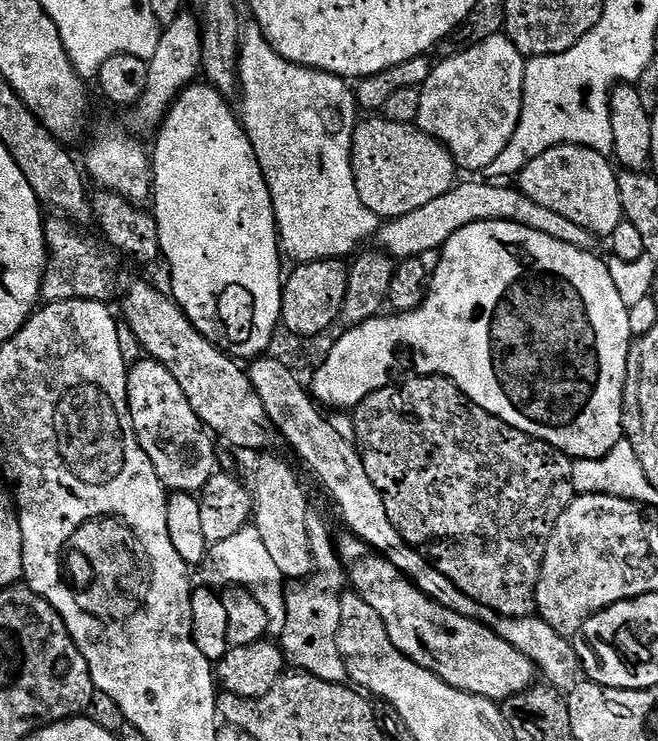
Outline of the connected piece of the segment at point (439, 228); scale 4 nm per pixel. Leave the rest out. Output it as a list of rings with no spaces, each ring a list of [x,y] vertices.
[[[491,182],[484,184],[457,183],[442,198],[434,198],[434,202],[426,202],[418,210],[410,214],[402,214],[391,222],[379,225],[379,251],[388,253],[397,261],[427,257],[427,252],[435,253],[443,248],[444,243],[458,230],[483,220],[501,220],[502,222],[518,222],[522,226],[530,226],[530,230],[538,230],[542,234],[550,234],[550,238],[558,238],[558,242],[566,242],[566,246],[578,246],[584,251],[595,251],[598,238],[592,232],[570,218],[562,218],[562,214],[554,214],[554,210],[546,210],[546,206],[538,206],[519,187],[494,186]]]

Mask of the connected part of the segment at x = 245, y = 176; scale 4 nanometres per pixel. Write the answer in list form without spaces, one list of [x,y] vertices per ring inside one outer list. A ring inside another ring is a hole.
[[[193,82],[181,92],[168,109],[164,123],[159,125],[156,136],[156,152],[150,156],[150,171],[152,173],[152,195],[150,204],[156,207],[154,217],[157,224],[158,238],[160,239],[160,255],[163,263],[168,263],[168,272],[172,275],[172,289],[170,295],[176,305],[186,314],[186,318],[201,334],[206,337],[215,348],[227,352],[229,356],[240,362],[251,362],[263,357],[264,352],[272,344],[272,335],[280,324],[280,311],[282,310],[282,272],[280,276],[280,242],[276,234],[276,215],[270,198],[270,190],[266,186],[266,178],[260,169],[258,158],[254,154],[254,146],[250,146],[250,138],[244,133],[244,126],[239,115],[232,113],[229,101],[207,82]]]

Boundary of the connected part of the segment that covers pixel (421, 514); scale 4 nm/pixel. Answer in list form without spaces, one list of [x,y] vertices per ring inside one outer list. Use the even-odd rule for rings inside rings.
[[[420,376],[409,384],[404,384],[401,388],[389,386],[372,392],[354,410],[352,422],[356,431],[356,441],[362,462],[366,466],[366,474],[374,486],[378,486],[378,494],[382,494],[382,502],[386,502],[386,514],[390,522],[402,534],[402,538],[407,544],[412,545],[419,552],[423,552],[436,568],[462,594],[474,598],[482,606],[494,610],[500,616],[513,616],[522,618],[531,616],[536,612],[536,583],[540,577],[540,567],[544,561],[544,547],[548,544],[548,539],[552,537],[554,526],[558,518],[570,506],[570,502],[577,497],[574,484],[571,481],[571,468],[573,461],[565,452],[559,452],[554,446],[550,446],[541,440],[533,440],[522,430],[502,422],[494,414],[482,410],[467,396],[464,391],[449,380],[447,376]]]

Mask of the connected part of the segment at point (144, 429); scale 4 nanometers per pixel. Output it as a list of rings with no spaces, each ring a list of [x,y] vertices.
[[[140,358],[137,364],[129,367],[128,417],[146,458],[150,458],[165,489],[196,494],[218,472],[213,437],[206,431],[198,414],[194,414],[190,402],[186,402],[182,386],[174,382],[174,374],[157,360]]]

